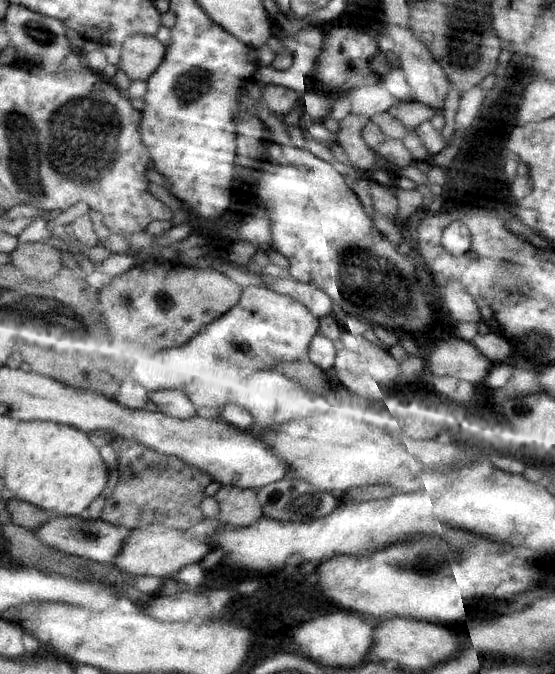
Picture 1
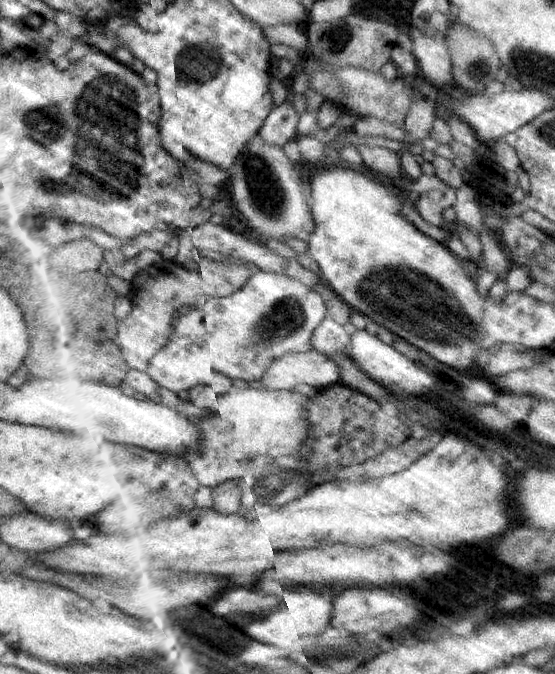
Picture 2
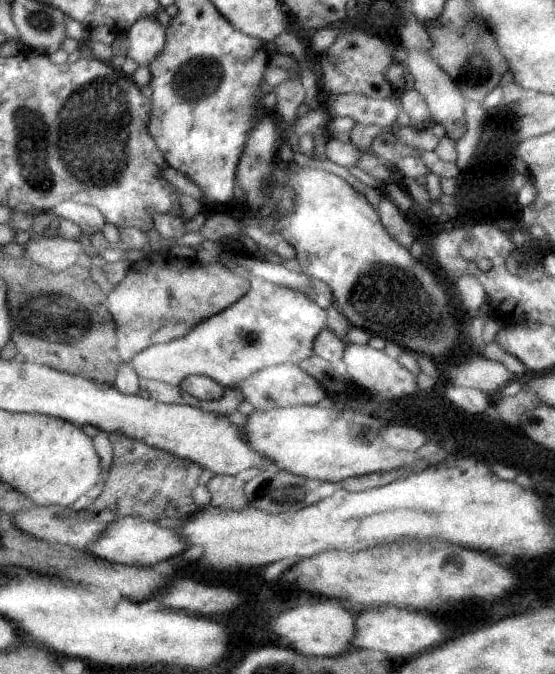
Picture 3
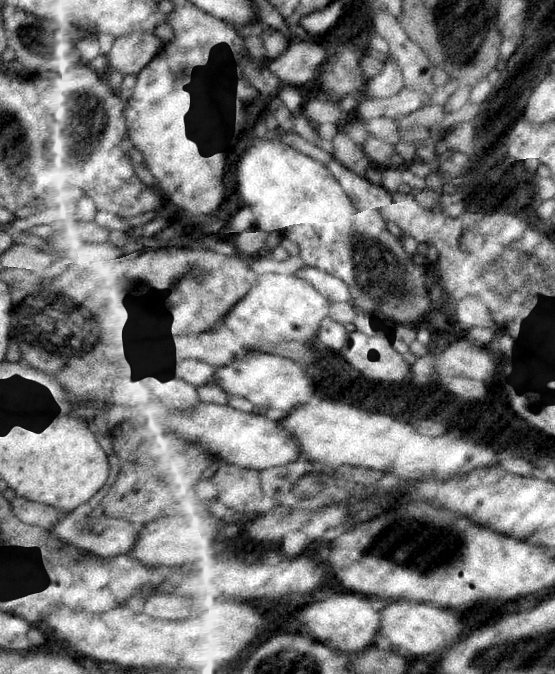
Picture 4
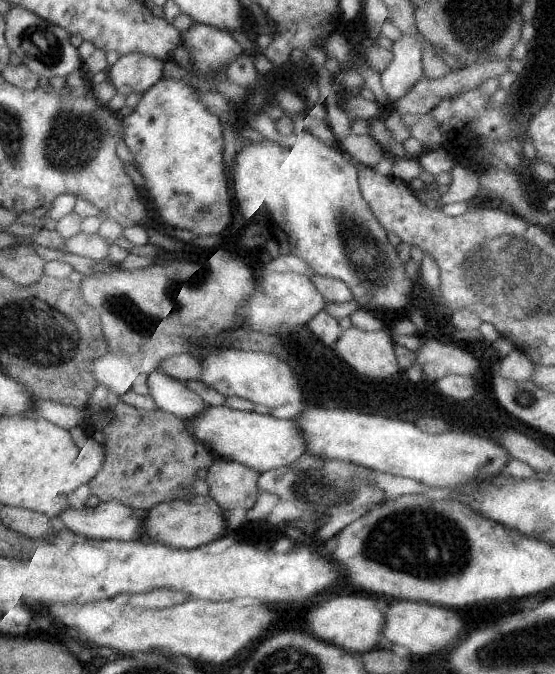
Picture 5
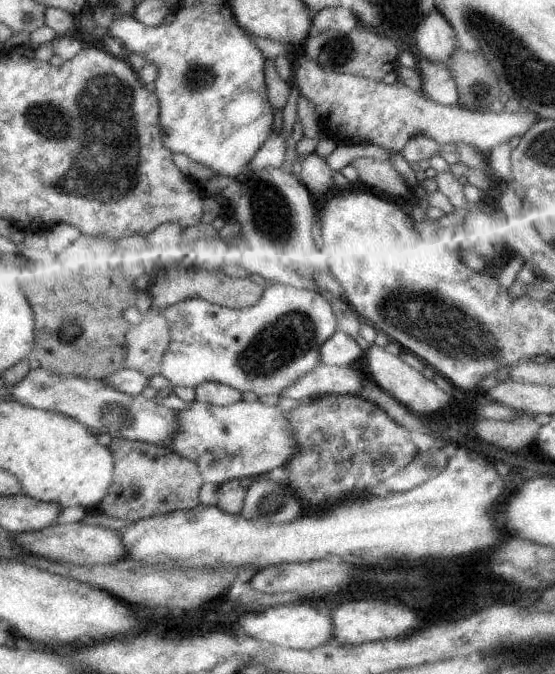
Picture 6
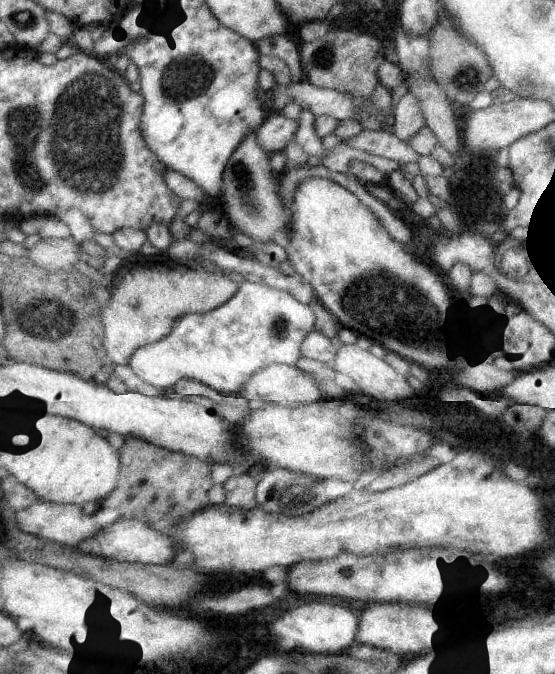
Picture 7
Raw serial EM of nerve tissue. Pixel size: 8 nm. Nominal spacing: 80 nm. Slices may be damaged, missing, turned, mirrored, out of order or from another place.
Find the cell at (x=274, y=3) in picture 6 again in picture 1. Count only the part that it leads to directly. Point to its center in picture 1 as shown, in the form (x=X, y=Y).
(x=240, y=13)

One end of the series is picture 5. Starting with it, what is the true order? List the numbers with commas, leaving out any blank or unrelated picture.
5, 4, 1, 3, 7, 2, 6

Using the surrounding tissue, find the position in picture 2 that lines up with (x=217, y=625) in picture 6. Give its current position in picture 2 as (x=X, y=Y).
(x=211, y=629)

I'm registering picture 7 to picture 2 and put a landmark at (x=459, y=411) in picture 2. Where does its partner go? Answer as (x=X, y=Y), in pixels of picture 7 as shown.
(x=476, y=425)

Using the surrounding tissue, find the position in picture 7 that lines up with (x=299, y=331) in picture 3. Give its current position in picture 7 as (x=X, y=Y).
(x=286, y=331)

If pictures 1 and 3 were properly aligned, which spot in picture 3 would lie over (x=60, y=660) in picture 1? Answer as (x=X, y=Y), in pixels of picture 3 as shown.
(x=51, y=650)

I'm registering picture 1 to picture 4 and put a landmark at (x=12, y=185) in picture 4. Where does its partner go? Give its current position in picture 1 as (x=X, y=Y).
(x=16, y=183)

